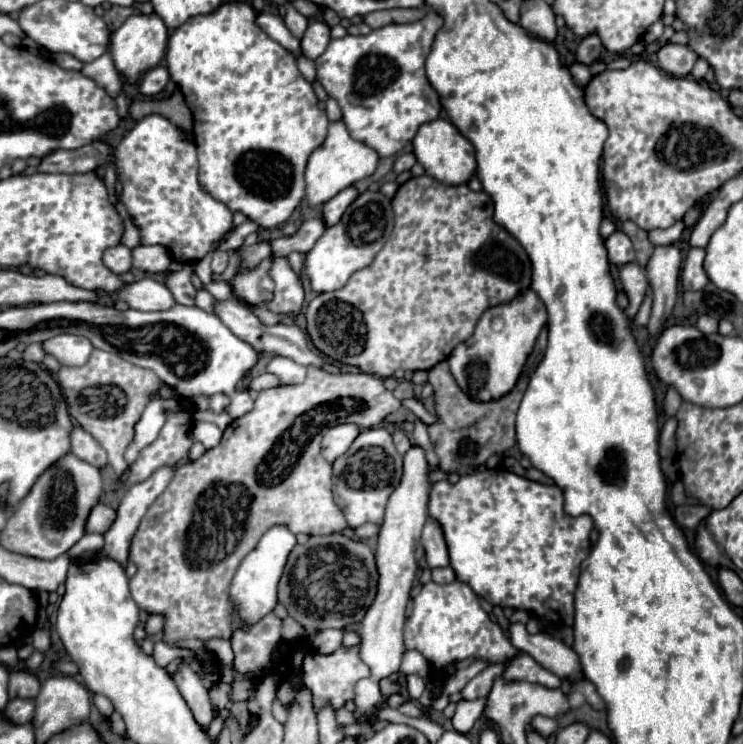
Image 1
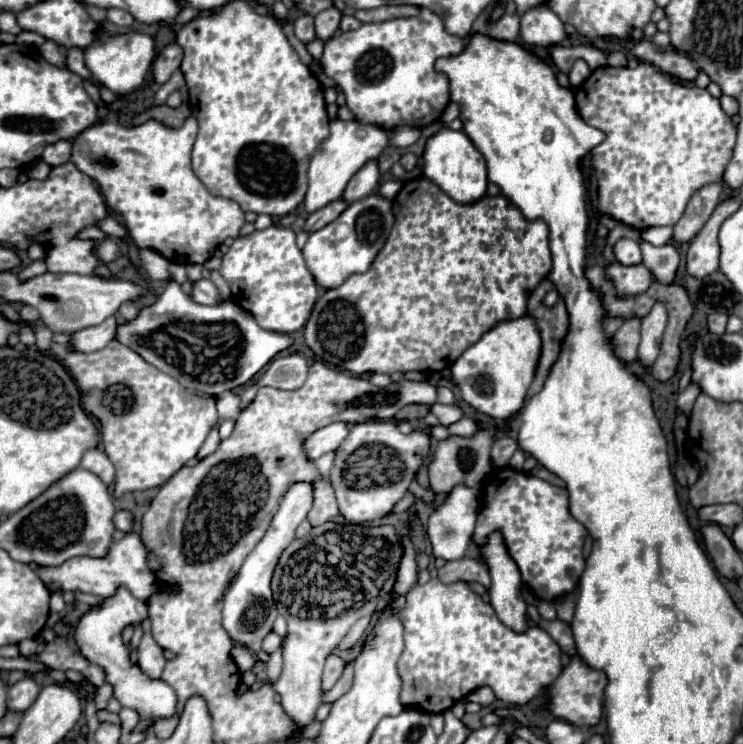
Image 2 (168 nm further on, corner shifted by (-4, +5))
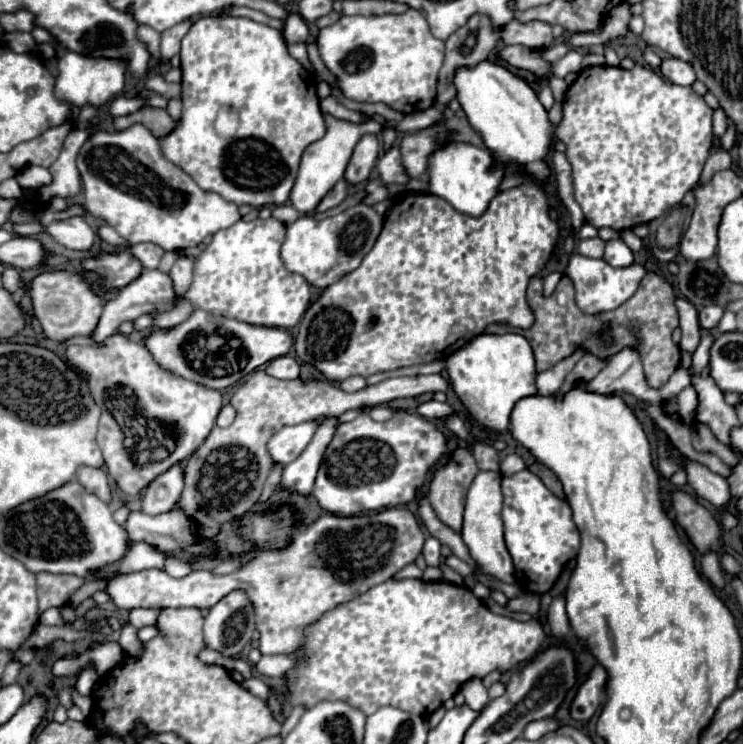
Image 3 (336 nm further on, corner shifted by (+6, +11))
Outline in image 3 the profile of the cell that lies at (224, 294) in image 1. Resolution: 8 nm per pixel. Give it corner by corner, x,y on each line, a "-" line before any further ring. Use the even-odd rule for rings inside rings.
132,244
130,252
138,256
146,268
154,268
162,256
162,250
154,244

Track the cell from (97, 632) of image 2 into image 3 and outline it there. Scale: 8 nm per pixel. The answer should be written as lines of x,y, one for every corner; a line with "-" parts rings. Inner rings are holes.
150,608
130,610
130,622
132,624
156,624
156,618
158,618
158,610
150,610

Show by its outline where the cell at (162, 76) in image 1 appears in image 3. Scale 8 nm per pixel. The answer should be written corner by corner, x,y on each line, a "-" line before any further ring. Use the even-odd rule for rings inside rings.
184,20
184,22
180,22
180,24
176,24
176,26
162,32
160,52
162,52
164,60
170,60
172,56
176,56
180,52
180,42
188,34
190,26
192,26
192,20

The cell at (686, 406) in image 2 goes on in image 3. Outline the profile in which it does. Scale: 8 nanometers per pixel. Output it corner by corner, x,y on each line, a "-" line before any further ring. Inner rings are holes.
708,334
708,336
704,336
702,340
700,340
700,346
698,346
698,350
694,352
694,356
692,356
692,368
690,368
690,374
694,374
694,372
702,372
706,366
708,366
708,360
710,360
710,346
714,344
714,336
712,334

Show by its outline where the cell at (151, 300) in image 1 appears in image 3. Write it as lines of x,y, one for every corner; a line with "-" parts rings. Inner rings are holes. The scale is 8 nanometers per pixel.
44,270
32,280
30,296
34,316
40,320
44,334
58,342
64,342
72,336
92,336
102,314
102,300
90,290
84,276
72,270

